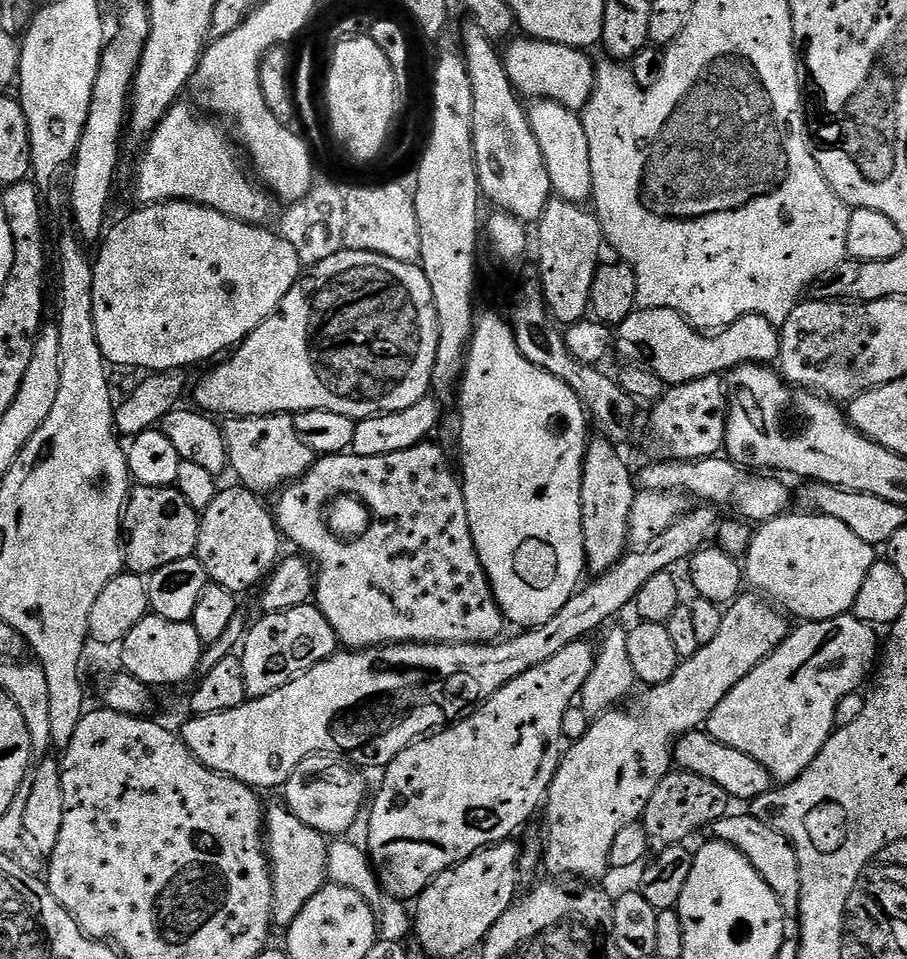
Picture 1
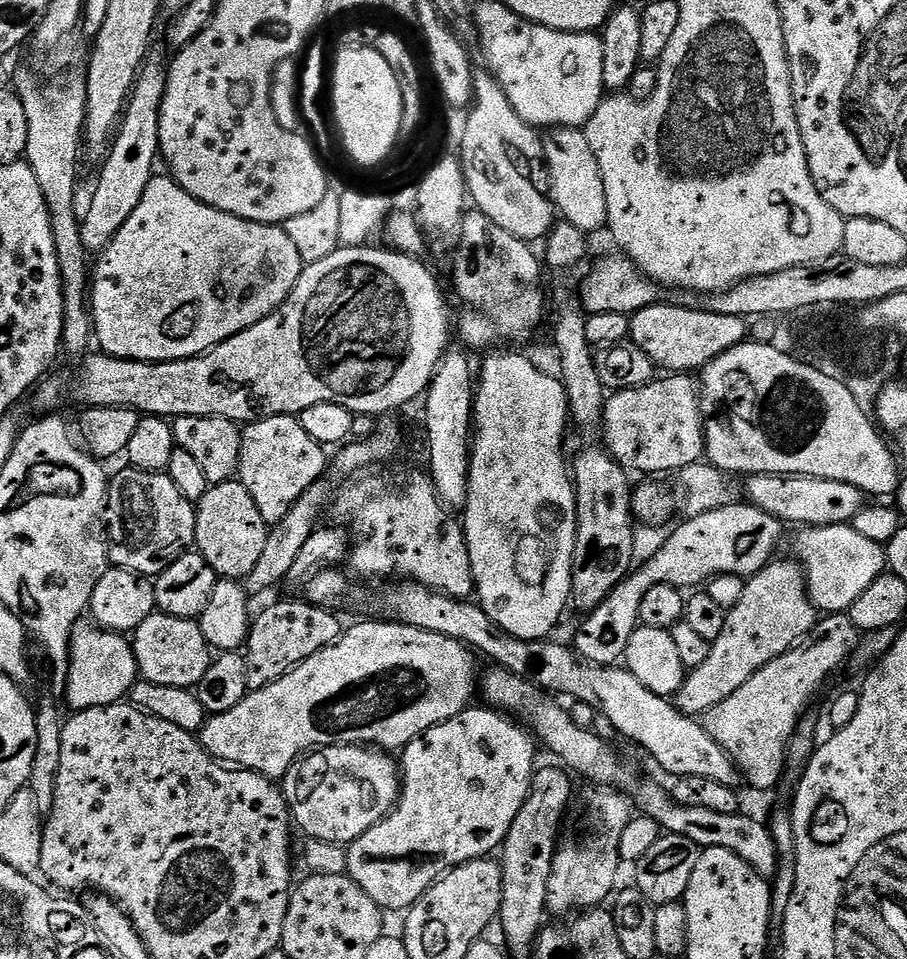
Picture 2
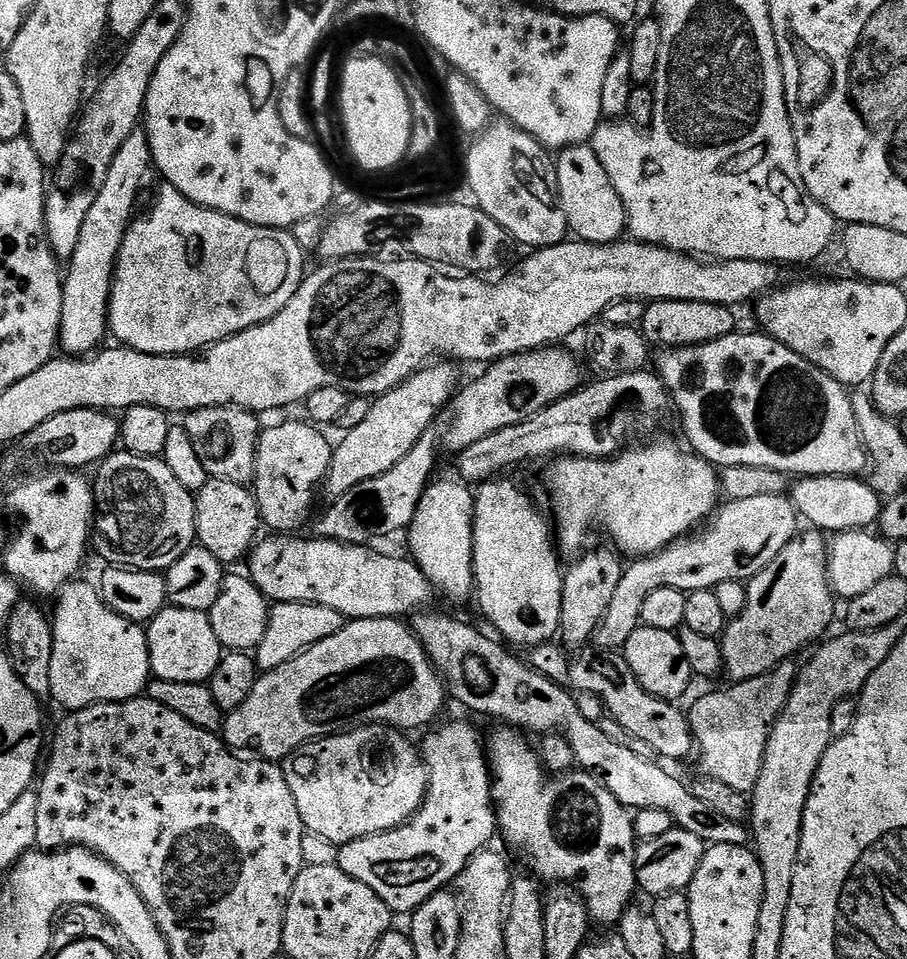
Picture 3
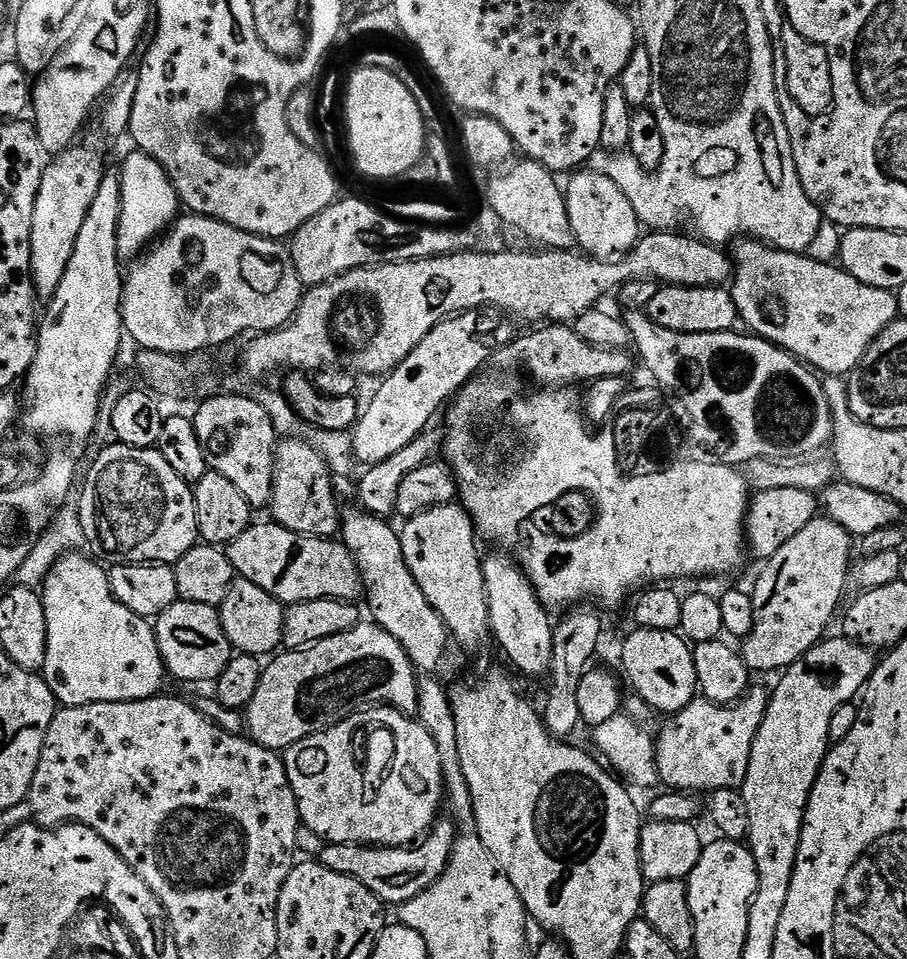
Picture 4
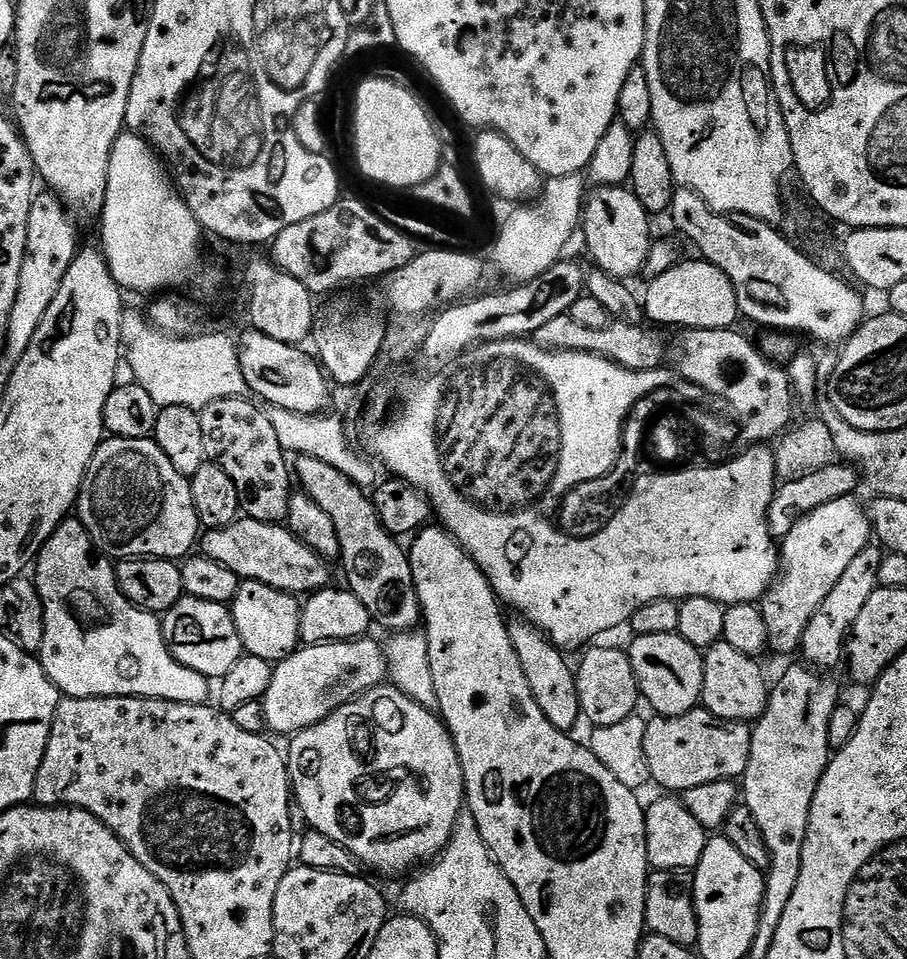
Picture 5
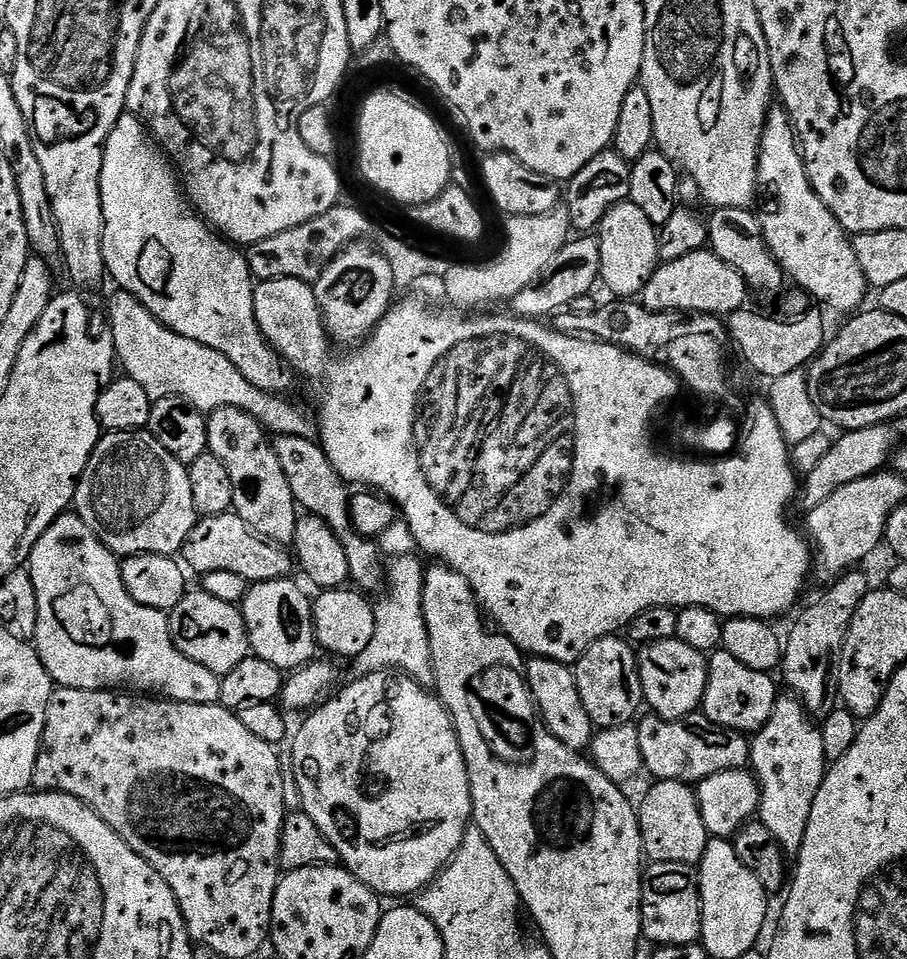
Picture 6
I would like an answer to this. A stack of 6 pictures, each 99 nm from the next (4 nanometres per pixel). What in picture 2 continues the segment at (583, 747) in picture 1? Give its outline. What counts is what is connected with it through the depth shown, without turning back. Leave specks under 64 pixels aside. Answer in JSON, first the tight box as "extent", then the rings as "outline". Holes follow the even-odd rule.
{"extent":[546,559,818,918],"outline":[[[773,559],[761,572],[747,577],[742,598],[738,598],[738,606],[727,609],[726,626],[722,626],[722,634],[718,634],[718,638],[712,641],[710,658],[706,658],[702,666],[691,669],[685,675],[684,684],[676,691],[674,703],[681,712],[693,718],[703,717],[704,713],[718,706],[718,702],[730,698],[730,694],[734,694],[742,682],[754,678],[762,666],[789,652],[811,632],[818,619],[818,609],[812,605],[808,596],[808,580],[804,577],[804,570],[795,559],[780,559]],[[596,790],[588,800],[588,812],[592,815],[592,833],[581,844],[561,843],[550,866],[550,886],[546,894],[547,911],[560,918],[599,908],[617,891],[616,879],[620,876],[622,861],[618,842],[622,830],[632,820],[634,804],[620,790]],[[633,808],[633,809],[632,809]],[[609,895],[609,896],[608,896]],[[608,896],[608,897],[607,897]]]}

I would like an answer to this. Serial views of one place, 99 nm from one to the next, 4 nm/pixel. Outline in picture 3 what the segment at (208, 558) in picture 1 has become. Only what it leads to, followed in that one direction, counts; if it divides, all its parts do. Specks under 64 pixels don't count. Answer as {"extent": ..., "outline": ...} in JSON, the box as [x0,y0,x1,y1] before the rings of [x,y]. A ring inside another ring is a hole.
{"extent":[195,479,262,566],"outline":[[[208,479],[206,486],[195,493],[196,538],[199,547],[210,550],[214,558],[225,566],[231,566],[245,559],[251,553],[262,532],[262,521],[256,493],[251,487],[235,484],[229,480]]]}

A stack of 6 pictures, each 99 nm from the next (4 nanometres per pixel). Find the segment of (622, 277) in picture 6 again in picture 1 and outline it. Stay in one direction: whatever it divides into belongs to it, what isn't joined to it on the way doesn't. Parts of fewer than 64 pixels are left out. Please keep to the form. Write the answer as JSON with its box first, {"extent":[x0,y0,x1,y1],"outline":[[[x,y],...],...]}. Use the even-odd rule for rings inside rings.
{"extent":[527,100,591,205],"outline":[[[536,100],[533,105],[533,108],[527,109],[528,120],[538,140],[539,149],[542,150],[546,170],[549,171],[551,191],[559,199],[569,200],[578,205],[591,201],[590,142],[586,142],[581,113],[553,100]]]}

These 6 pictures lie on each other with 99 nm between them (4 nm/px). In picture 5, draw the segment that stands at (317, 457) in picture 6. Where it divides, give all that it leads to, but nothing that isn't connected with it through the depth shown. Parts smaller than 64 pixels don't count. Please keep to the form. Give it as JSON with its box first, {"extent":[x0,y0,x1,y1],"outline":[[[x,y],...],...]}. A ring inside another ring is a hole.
{"extent":[294,456,422,634],"outline":[[[296,456],[294,476],[302,491],[310,498],[314,498],[314,502],[318,502],[318,506],[322,506],[322,510],[330,517],[330,522],[334,522],[334,530],[338,530],[340,560],[348,571],[346,587],[348,591],[354,593],[358,602],[362,602],[362,606],[366,606],[373,625],[381,624],[382,627],[389,628],[387,631],[392,634],[415,629],[421,623],[422,617],[418,594],[414,586],[414,574],[408,565],[408,553],[403,547],[400,549],[401,541],[391,536],[382,526],[369,493],[358,487],[350,478],[346,478],[346,474],[342,474],[340,470],[334,470],[334,466],[321,462],[318,458]]]}

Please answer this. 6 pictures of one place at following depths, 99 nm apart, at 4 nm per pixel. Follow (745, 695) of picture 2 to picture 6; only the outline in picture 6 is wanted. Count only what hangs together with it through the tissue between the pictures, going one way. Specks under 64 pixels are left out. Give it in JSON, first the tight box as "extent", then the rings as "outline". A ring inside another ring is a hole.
{"extent":[637,714,750,782],"outline":[[[648,714],[637,727],[643,767],[653,772],[656,780],[699,782],[719,772],[744,768],[750,760],[750,740],[743,732],[710,722],[703,714],[685,716],[683,720],[664,720]]]}

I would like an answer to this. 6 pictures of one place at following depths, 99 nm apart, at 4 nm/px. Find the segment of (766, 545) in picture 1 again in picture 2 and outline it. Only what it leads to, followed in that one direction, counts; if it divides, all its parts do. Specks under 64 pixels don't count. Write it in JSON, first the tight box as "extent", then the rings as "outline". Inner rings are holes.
{"extent":[796,524,886,614],"outline":[[[852,524],[805,527],[796,540],[798,563],[808,580],[808,596],[812,605],[824,614],[844,614],[862,593],[886,571],[884,545],[870,542],[866,534],[858,534]]]}

